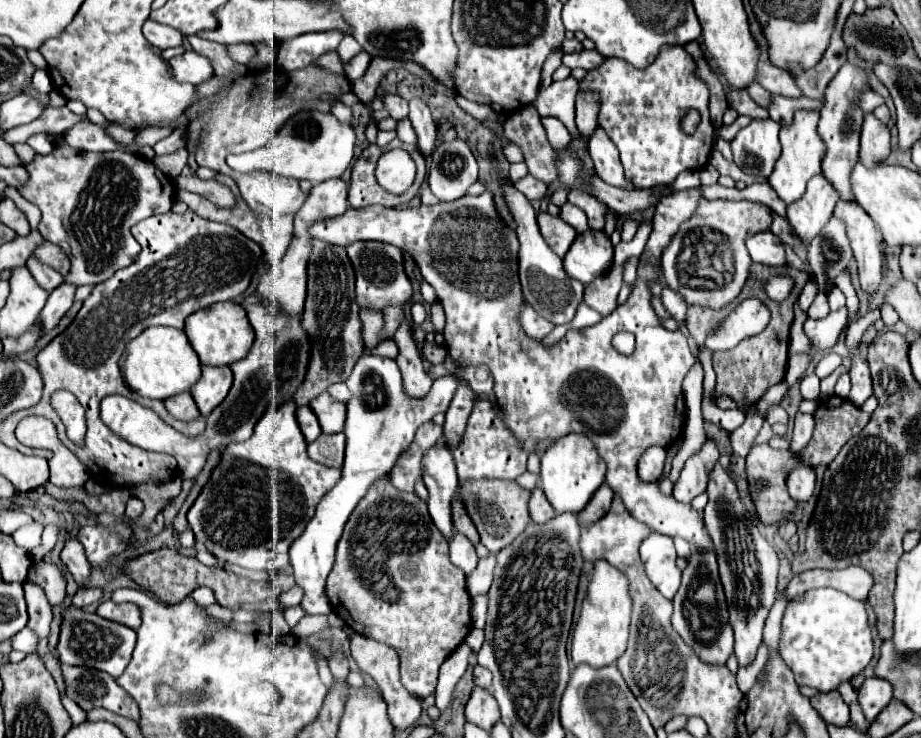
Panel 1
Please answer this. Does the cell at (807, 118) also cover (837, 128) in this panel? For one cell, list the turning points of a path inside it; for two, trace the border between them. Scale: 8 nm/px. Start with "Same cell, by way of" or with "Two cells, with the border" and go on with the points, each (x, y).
Two cells, with the border (818, 127), (821, 140), (824, 140), (825, 147)

